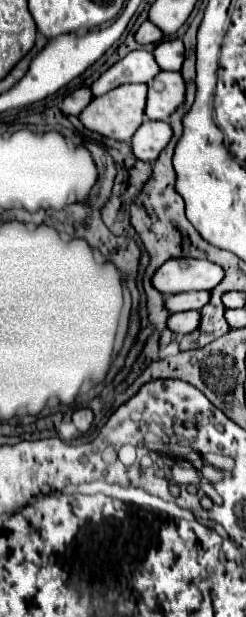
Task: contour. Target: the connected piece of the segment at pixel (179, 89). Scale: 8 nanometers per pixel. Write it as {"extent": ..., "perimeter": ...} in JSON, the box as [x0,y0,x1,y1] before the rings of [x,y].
{"extent":[146,72,186,120],"perimeter":[[[160,72],[148,82],[146,116],[150,120],[168,120],[170,114],[184,104],[186,86],[180,72]]]}

